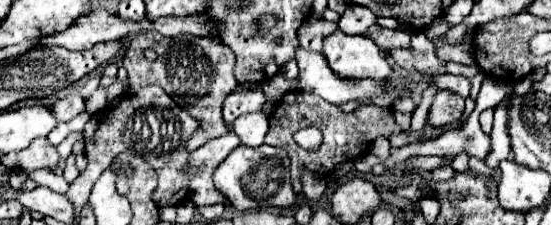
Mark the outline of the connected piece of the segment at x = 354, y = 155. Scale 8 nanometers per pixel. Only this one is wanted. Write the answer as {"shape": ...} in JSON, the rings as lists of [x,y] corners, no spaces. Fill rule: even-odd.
{"shape":[[[294,91],[294,93],[286,93],[280,101],[280,115],[278,119],[270,119],[270,129],[266,133],[266,145],[274,145],[280,147],[288,153],[290,157],[290,169],[292,169],[292,189],[296,195],[302,193],[302,185],[300,185],[300,177],[298,177],[298,167],[306,165],[312,173],[318,175],[328,175],[334,167],[334,163],[338,161],[356,161],[360,155],[364,155],[368,151],[368,145],[378,137],[390,137],[394,133],[400,133],[400,127],[394,123],[392,119],[392,111],[388,107],[378,107],[378,105],[360,105],[358,109],[354,109],[352,113],[344,113],[342,109],[338,109],[336,105],[330,105],[328,101],[302,93],[302,91]],[[304,127],[318,127],[324,135],[324,141],[318,149],[314,151],[306,151],[302,149],[296,141],[294,141],[294,133],[304,129]]]}

